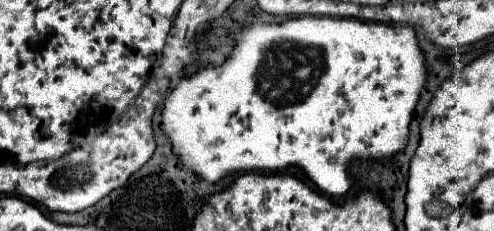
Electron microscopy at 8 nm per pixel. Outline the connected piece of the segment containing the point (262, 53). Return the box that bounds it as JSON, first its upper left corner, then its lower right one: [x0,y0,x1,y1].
[162,17,426,197]

